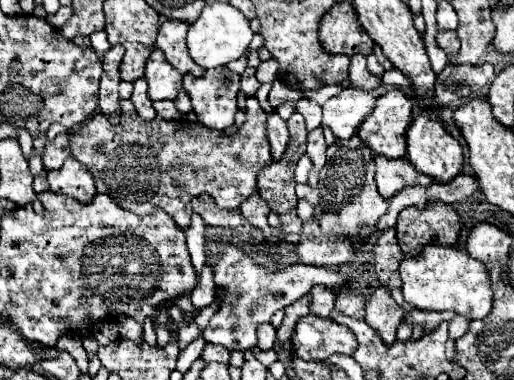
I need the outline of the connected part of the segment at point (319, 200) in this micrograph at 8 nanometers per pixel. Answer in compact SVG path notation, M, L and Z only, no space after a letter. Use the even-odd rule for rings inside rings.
M355 134L349 140L337 140L327 148L327 164L321 172L319 184L297 184L297 196L313 204L313 216L321 222L321 228L325 232L351 232L351 228L359 228L363 220L367 220L367 224L373 224L387 212L387 200L377 192L373 174L375 154Z

